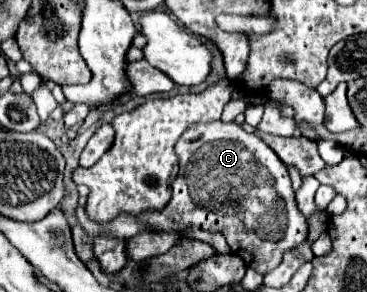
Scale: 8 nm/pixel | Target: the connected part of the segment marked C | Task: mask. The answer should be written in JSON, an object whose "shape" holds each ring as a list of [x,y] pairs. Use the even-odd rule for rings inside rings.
{"shape":[[[210,122],[186,130],[186,134],[176,142],[176,154],[180,172],[172,182],[172,200],[166,210],[152,216],[144,214],[142,218],[128,218],[124,214],[108,224],[96,224],[90,222],[82,206],[78,206],[78,224],[92,238],[130,238],[144,232],[146,226],[160,232],[182,230],[188,224],[210,232],[222,232],[230,250],[240,256],[248,268],[262,276],[272,272],[288,250],[300,246],[308,238],[308,224],[298,210],[288,168],[258,136],[246,134],[236,122]],[[248,194],[252,194],[254,200],[258,198],[258,204],[250,206],[252,210],[248,212],[248,220],[238,220],[240,210],[244,212],[242,200],[238,206],[238,196],[248,198]]]}

